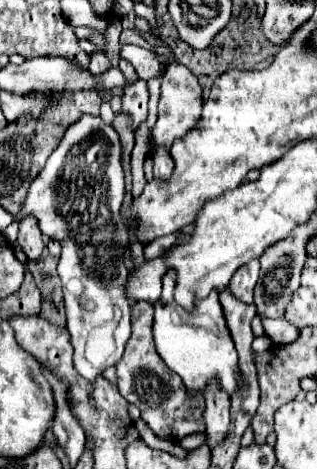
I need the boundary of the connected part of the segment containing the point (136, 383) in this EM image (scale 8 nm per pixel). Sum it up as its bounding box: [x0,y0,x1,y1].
[118,302,204,440]

